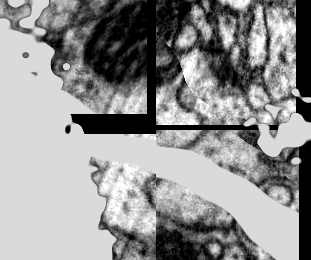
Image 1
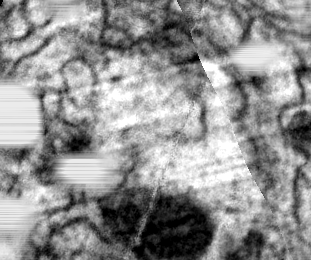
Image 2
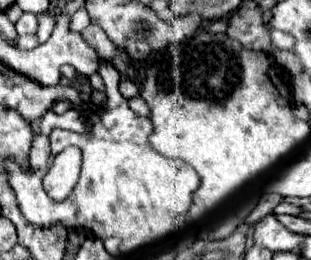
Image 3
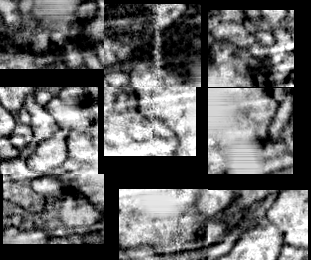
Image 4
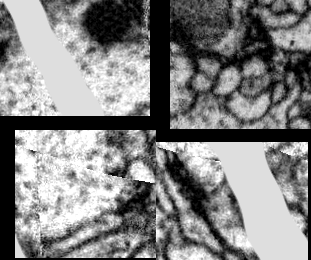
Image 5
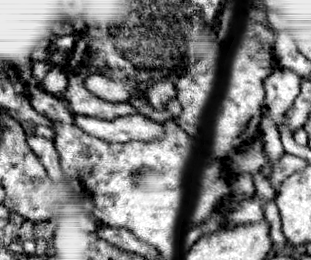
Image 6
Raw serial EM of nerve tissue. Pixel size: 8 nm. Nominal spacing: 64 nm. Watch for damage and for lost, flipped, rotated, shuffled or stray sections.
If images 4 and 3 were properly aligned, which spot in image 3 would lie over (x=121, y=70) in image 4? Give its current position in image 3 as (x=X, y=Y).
(x=139, y=85)

